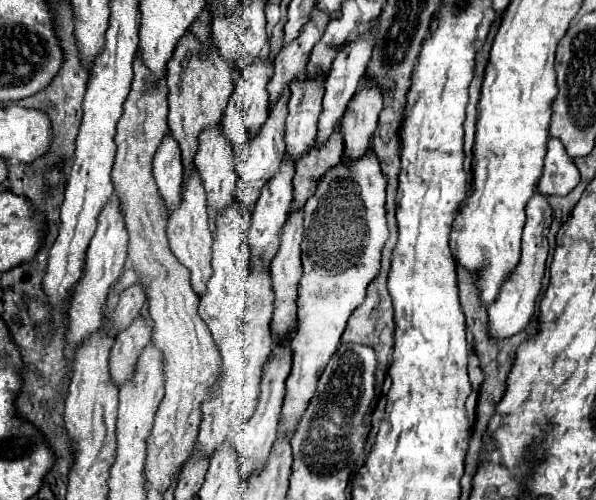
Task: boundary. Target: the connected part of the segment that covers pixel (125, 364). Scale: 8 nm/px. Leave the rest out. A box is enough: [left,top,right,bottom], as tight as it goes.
[110,316,152,384]

